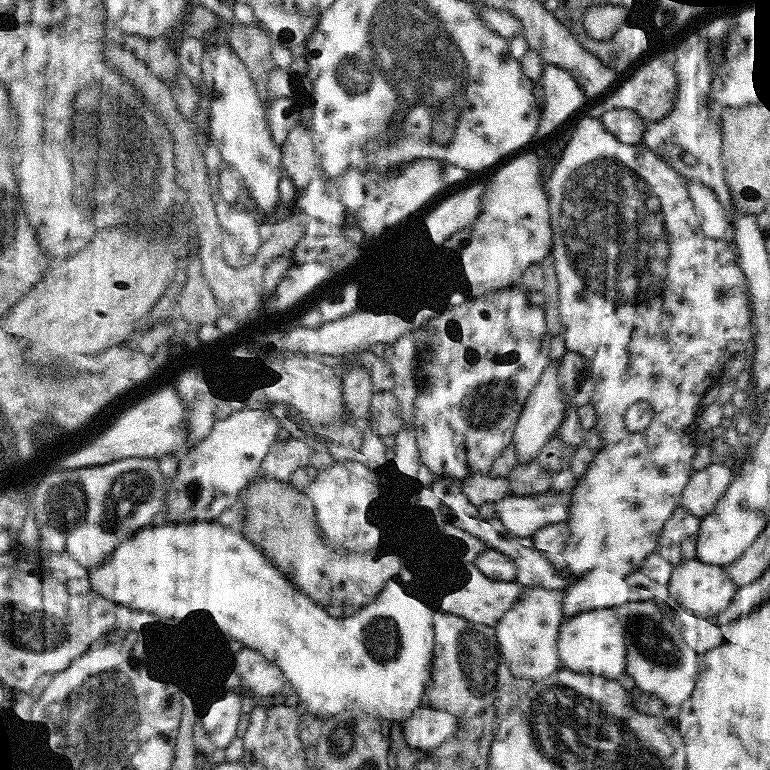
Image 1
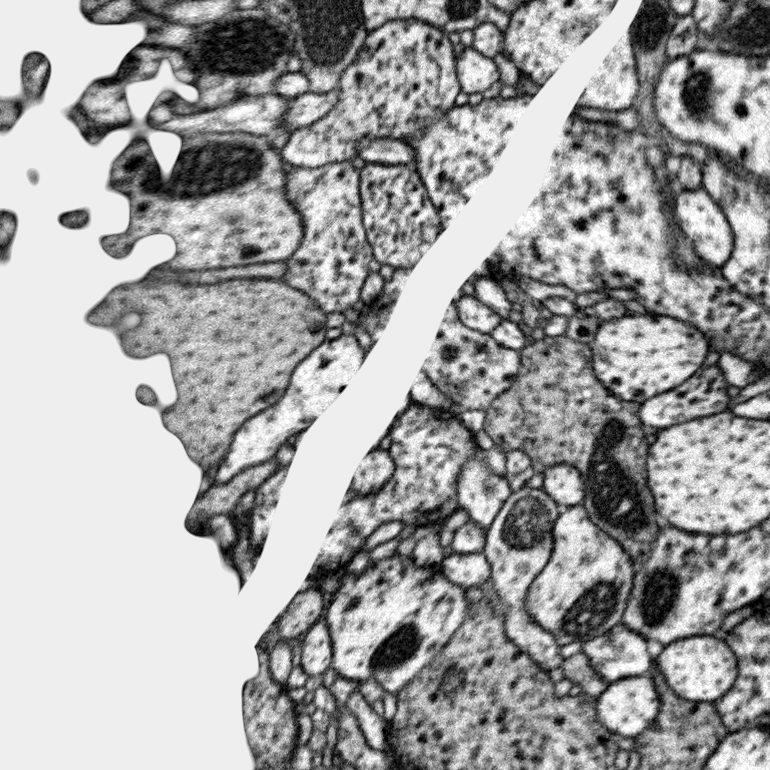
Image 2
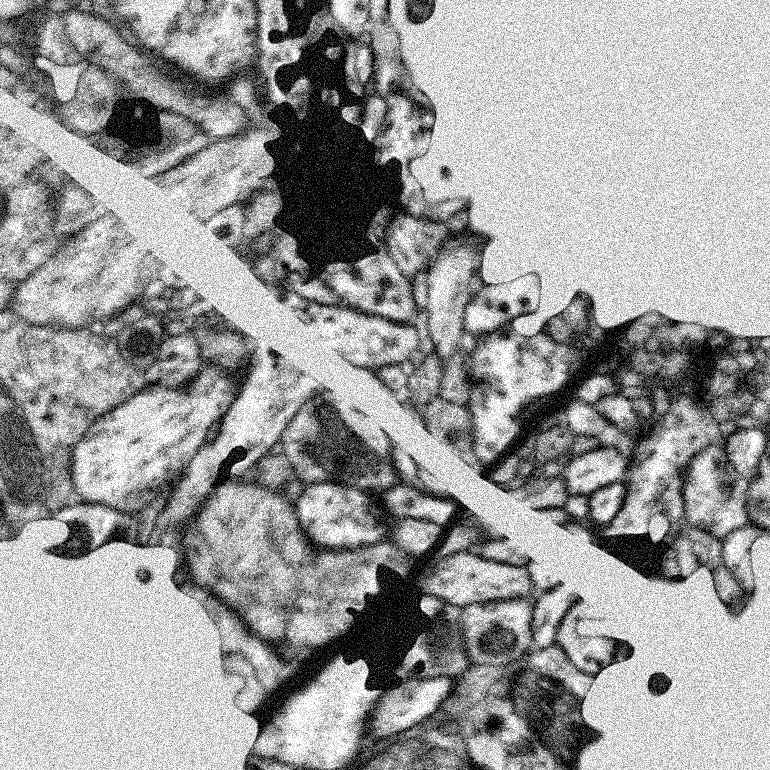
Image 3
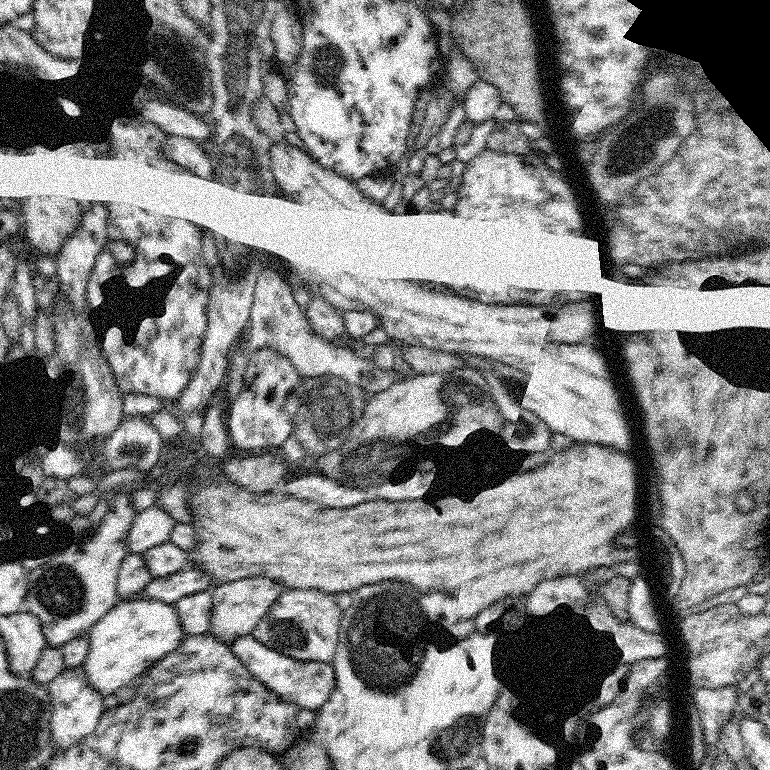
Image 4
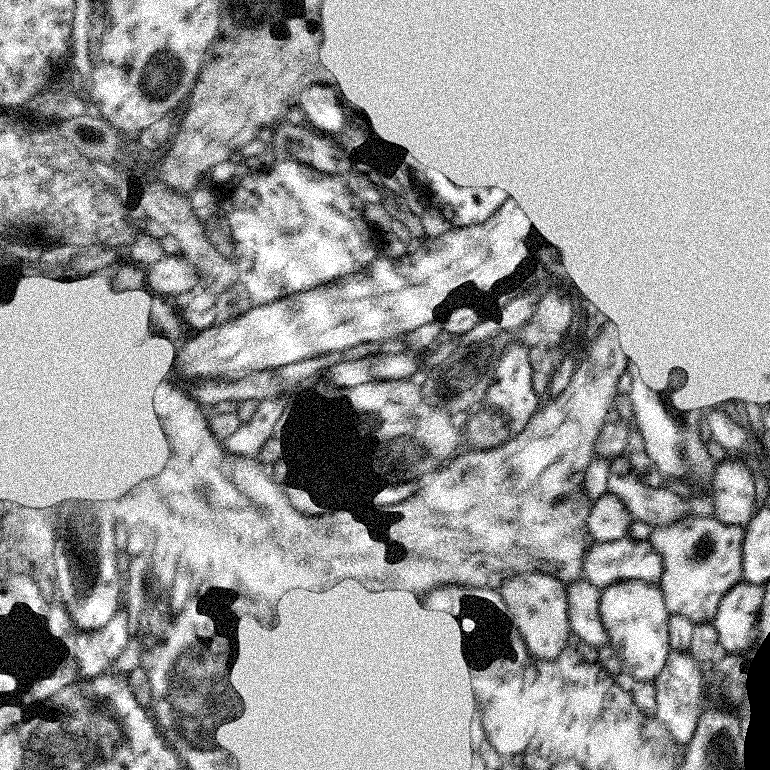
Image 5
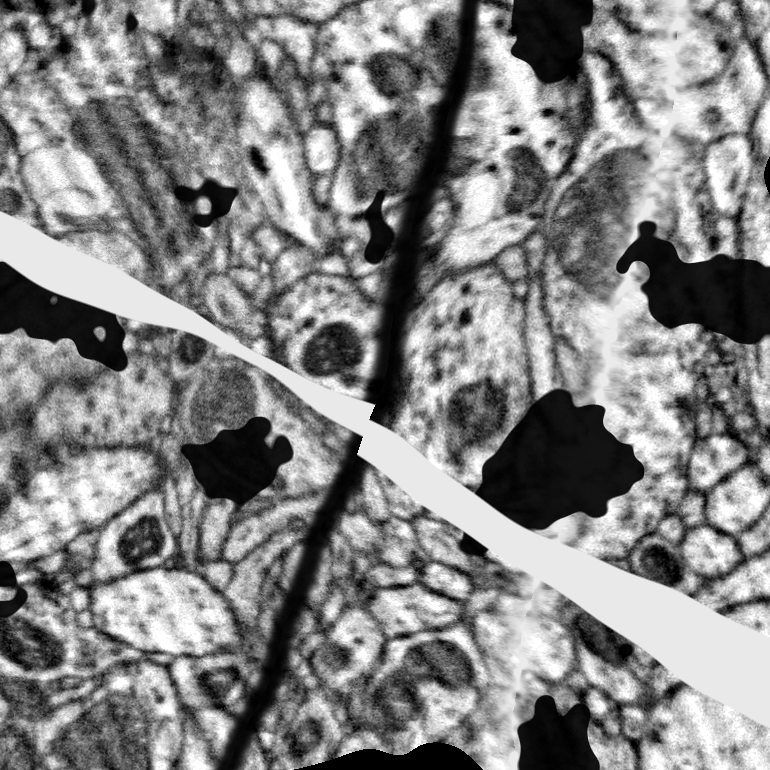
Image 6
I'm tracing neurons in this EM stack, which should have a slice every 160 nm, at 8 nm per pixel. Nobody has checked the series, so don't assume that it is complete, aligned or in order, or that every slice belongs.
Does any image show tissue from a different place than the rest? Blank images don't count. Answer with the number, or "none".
2

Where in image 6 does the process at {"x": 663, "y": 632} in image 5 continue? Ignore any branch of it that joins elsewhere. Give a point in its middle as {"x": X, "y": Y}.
{"x": 545, "y": 650}

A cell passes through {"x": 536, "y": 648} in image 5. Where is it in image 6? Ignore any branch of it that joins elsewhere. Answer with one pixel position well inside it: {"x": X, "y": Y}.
{"x": 398, "y": 611}

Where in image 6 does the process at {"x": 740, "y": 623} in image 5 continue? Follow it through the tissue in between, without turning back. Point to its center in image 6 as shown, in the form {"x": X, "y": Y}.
{"x": 705, "y": 551}

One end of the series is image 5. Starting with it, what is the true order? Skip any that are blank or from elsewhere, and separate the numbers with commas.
5, 4, 3, 1, 6

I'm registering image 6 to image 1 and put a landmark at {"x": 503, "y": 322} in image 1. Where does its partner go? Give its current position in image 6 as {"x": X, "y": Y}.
{"x": 475, "y": 313}

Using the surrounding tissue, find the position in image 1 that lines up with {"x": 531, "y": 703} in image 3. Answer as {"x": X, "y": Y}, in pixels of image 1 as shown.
{"x": 553, "y": 720}

